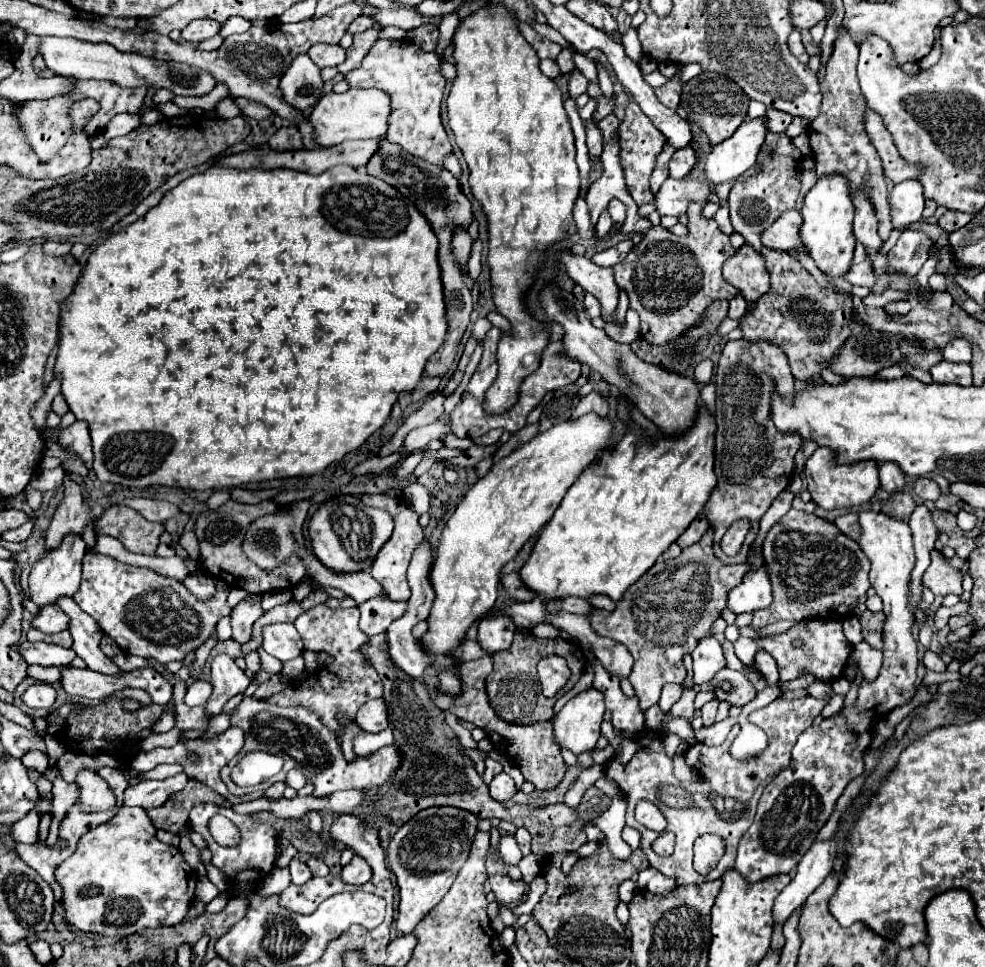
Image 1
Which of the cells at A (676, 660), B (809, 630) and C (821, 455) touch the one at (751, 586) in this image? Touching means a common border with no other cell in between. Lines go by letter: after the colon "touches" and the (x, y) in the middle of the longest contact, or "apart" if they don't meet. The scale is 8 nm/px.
A: touches (734, 587)
B: apart
C: apart

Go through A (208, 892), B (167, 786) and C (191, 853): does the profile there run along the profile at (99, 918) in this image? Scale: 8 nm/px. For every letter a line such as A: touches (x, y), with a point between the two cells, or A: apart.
A: touches (195, 889)
B: touches (134, 806)
C: touches (187, 863)

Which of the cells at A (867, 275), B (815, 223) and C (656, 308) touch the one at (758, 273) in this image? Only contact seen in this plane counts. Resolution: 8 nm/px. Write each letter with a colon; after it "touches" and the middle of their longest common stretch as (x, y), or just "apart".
A: apart
B: apart
C: touches (724, 278)

